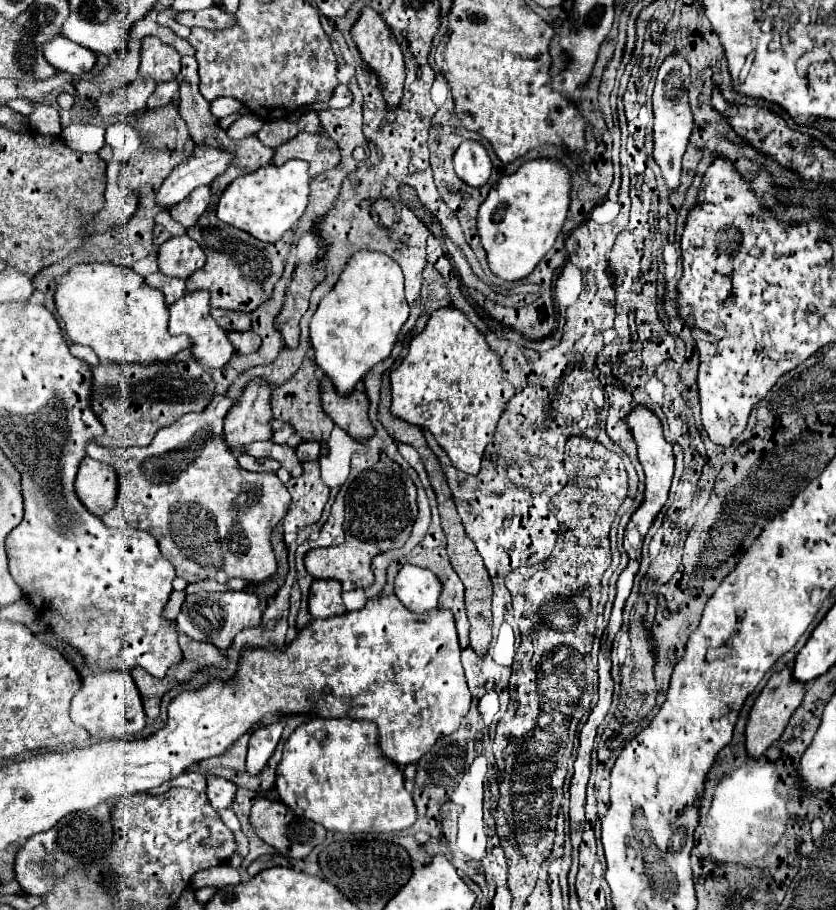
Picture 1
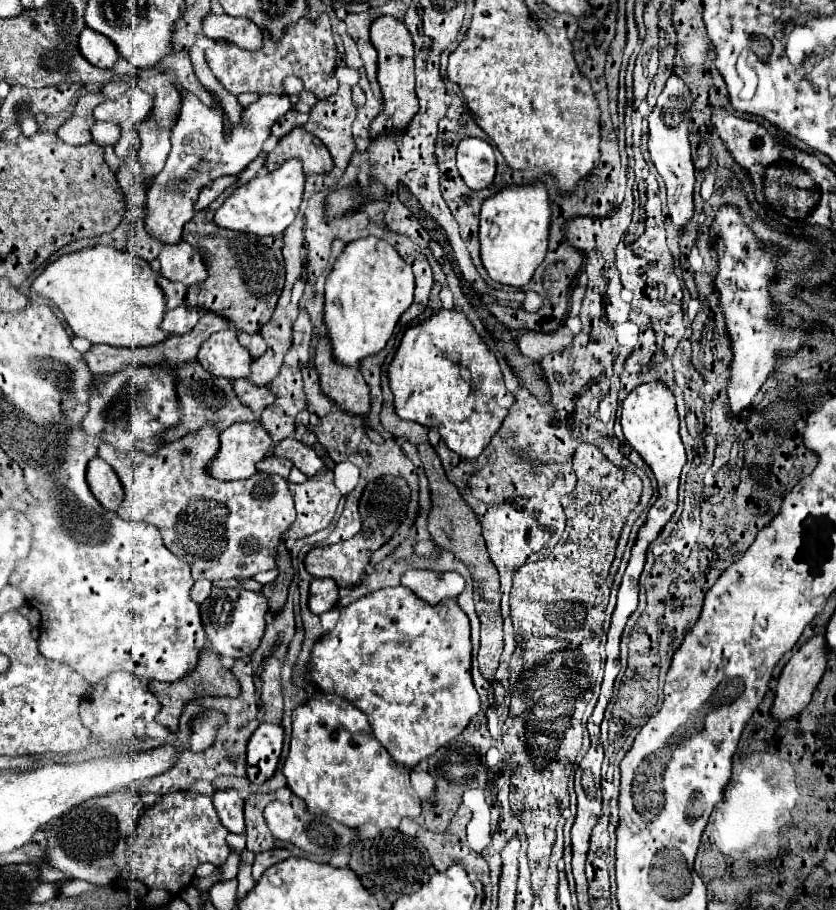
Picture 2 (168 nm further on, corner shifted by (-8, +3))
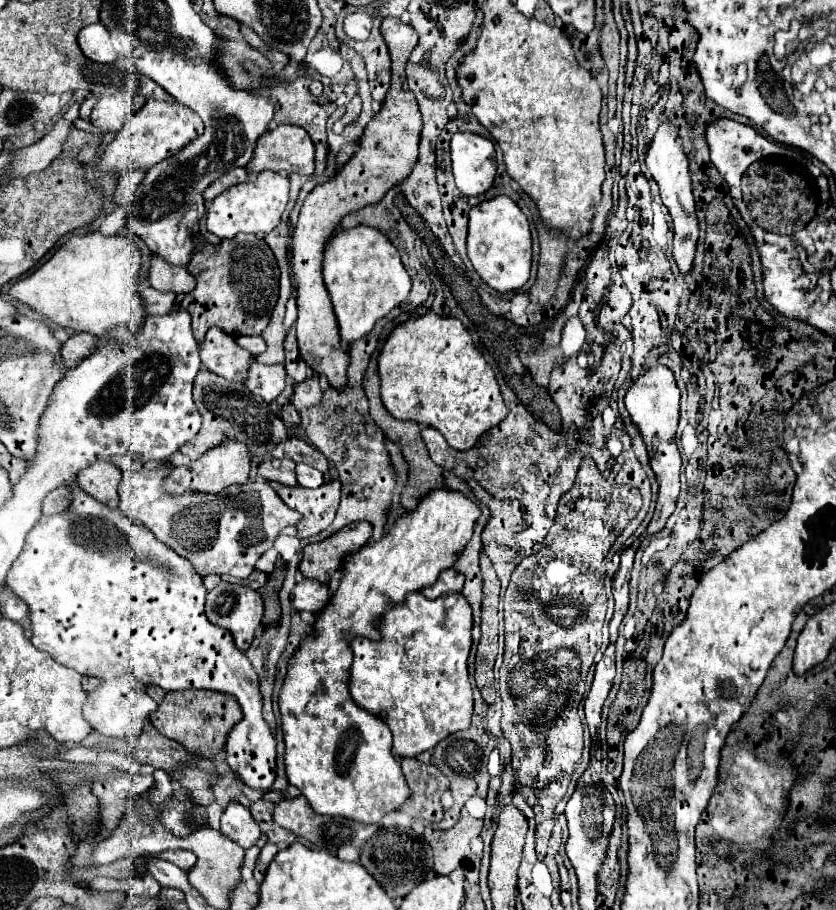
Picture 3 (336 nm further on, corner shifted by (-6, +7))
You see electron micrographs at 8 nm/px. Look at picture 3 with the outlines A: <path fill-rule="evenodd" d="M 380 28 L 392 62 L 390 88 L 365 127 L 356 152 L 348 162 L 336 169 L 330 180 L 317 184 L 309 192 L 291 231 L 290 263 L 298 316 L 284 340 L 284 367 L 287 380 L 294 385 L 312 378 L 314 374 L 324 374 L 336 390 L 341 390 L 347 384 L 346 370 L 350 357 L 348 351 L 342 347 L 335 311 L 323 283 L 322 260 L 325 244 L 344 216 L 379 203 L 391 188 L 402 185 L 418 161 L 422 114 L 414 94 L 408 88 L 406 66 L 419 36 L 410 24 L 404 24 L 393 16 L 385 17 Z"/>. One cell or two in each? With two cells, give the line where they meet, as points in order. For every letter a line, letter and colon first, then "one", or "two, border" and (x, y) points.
A: two, border (295, 326), (298, 352), (301, 359), (315, 373)

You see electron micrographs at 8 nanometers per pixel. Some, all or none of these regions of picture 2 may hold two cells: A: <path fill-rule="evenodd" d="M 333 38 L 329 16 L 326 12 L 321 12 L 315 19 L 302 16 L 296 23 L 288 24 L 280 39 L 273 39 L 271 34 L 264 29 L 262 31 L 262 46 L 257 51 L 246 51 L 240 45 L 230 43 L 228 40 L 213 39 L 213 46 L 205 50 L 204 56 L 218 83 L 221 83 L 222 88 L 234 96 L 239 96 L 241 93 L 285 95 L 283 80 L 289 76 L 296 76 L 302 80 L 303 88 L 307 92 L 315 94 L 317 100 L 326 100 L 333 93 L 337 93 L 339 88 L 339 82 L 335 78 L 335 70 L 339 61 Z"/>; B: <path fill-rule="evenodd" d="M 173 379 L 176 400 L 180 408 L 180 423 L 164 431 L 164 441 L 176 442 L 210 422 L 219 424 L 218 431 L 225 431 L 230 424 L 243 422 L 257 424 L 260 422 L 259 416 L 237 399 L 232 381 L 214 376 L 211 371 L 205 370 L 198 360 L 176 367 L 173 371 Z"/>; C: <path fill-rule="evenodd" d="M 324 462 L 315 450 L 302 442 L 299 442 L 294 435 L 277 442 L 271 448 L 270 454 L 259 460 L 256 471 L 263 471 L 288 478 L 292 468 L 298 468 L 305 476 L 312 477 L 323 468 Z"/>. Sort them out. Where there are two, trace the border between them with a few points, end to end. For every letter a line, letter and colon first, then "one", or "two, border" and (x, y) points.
A: one
B: one
C: two, border (270, 453), (287, 458), (293, 466)

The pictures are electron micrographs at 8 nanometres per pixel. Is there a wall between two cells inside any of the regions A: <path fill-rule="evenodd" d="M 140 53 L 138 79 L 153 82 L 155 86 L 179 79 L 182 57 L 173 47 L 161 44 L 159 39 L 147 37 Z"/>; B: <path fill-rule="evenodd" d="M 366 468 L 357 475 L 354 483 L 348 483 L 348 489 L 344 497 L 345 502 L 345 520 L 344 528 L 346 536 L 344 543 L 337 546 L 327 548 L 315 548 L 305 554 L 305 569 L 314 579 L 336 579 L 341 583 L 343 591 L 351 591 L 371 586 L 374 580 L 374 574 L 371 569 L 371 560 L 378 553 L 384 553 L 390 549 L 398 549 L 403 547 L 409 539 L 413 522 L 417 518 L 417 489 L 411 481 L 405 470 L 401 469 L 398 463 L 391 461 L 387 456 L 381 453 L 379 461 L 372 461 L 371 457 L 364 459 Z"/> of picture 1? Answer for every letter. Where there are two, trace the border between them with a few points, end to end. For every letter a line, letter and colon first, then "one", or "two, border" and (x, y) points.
A: one
B: one

